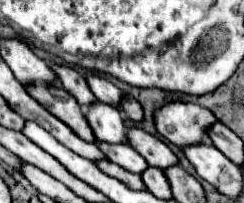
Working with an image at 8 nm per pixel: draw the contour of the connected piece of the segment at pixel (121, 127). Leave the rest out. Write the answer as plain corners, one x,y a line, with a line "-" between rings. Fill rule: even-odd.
94,101
86,111
86,121
96,139
110,143
126,143
126,125
120,117
120,109

